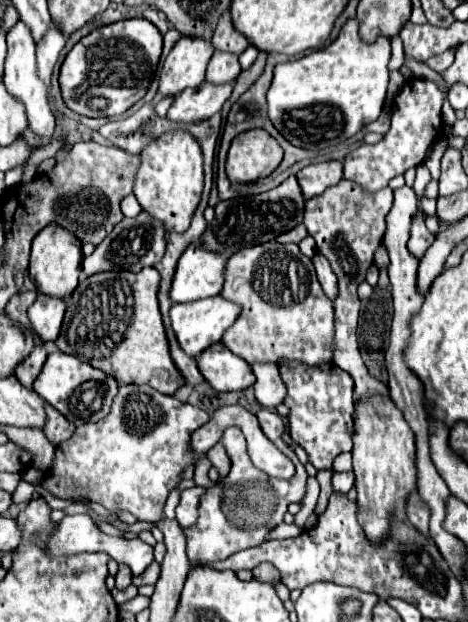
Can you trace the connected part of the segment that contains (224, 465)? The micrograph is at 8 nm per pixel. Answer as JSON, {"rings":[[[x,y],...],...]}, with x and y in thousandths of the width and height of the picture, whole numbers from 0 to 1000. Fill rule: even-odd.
{"rings":[[[459,714],[447,727],[442,727],[442,736],[447,736],[447,743],[464,752],[464,759],[468,759],[468,765],[472,765],[472,772],[489,762],[489,752],[494,752],[494,743],[489,743],[489,736],[485,736],[485,730],[481,730],[481,720],[472,717],[472,714]]]}

